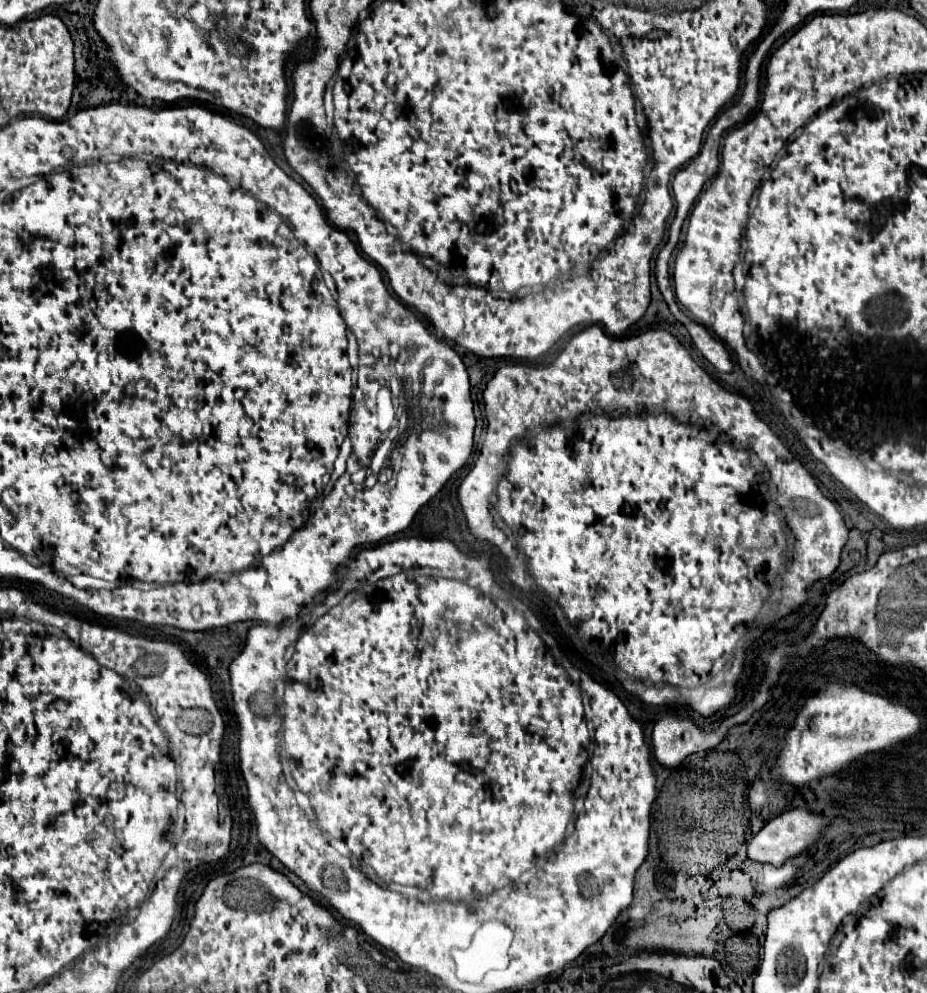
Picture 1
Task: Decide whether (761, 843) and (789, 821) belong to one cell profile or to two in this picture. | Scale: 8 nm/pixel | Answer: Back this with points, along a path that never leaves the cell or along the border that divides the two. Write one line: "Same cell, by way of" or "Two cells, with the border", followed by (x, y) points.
Same cell, by way of (781, 839)

